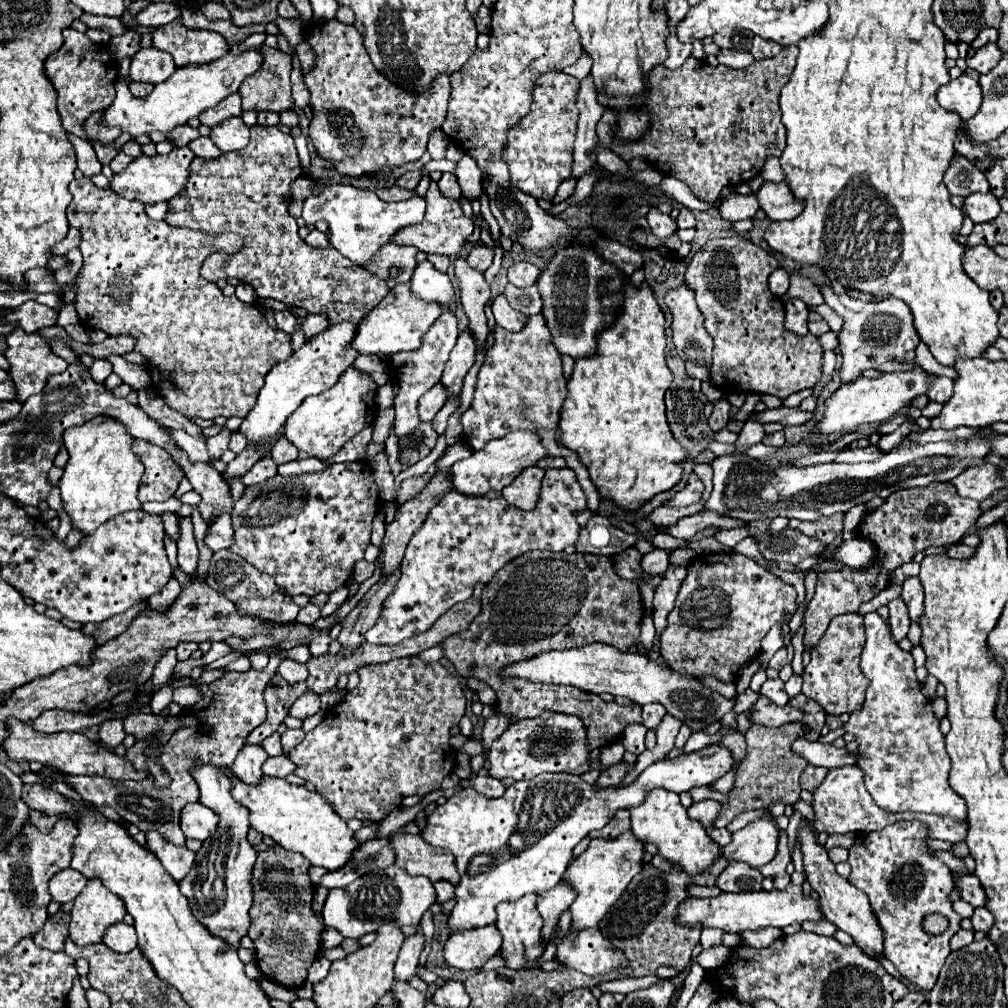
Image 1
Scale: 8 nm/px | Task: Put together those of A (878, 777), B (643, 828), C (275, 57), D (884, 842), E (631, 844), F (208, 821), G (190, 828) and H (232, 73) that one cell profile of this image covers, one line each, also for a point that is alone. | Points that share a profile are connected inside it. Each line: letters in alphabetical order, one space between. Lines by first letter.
A
B
C
D
E
F G
H

